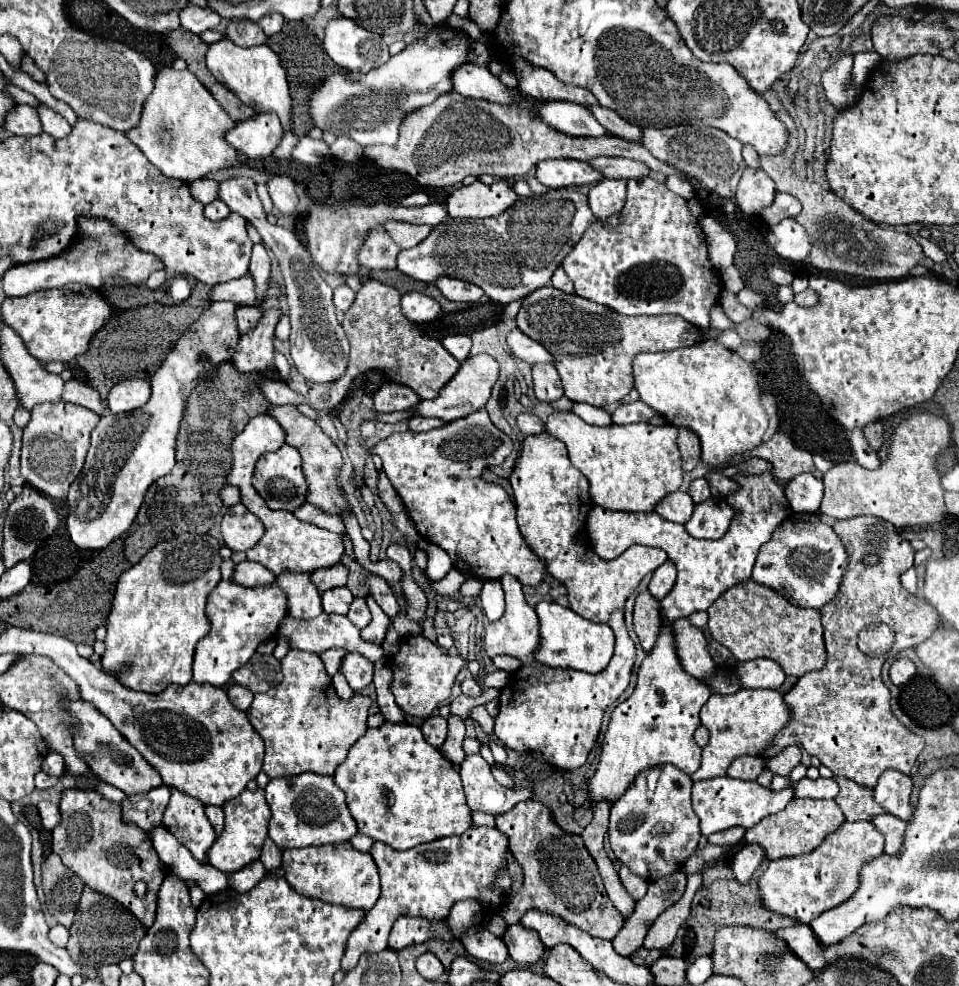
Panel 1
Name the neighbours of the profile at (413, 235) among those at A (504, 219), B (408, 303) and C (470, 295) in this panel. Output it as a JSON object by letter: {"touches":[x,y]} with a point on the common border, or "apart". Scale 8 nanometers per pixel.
{"A":{"touches":[419,242]},"B":"apart","C":"apart"}

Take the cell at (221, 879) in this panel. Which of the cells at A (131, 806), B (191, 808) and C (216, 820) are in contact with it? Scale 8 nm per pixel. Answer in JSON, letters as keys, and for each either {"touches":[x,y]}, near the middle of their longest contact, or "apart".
{"A":{"touches":[154,826]},"B":{"touches":[182,844]},"C":"apart"}

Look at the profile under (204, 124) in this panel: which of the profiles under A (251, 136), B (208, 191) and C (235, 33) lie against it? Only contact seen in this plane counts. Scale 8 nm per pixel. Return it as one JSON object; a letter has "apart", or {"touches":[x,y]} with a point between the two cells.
{"A":{"touches":[231,144]},"B":{"touches":[198,178]},"C":"apart"}

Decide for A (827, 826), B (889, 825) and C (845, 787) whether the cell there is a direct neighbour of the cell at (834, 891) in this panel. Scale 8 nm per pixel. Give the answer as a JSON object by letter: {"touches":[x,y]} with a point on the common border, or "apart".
{"A":{"touches":[811,850]},"B":{"touches":[881,833]},"C":{"touches":[859,820]}}

